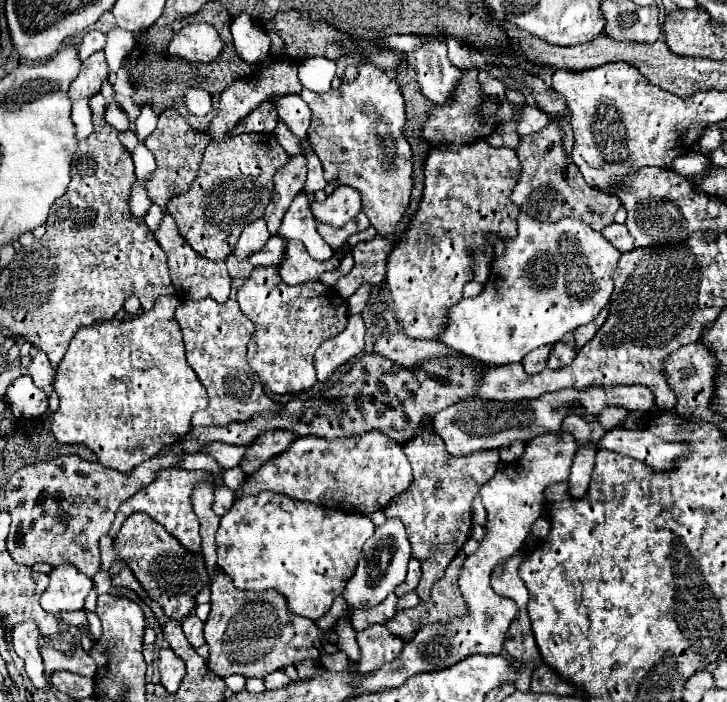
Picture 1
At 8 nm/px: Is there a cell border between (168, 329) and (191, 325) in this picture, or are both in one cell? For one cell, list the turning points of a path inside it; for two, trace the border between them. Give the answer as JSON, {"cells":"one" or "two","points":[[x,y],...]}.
{"cells":"two","points":[[180,302],[175,317],[182,329],[186,360],[192,367],[192,370],[198,375],[204,388],[206,388],[209,403]]}

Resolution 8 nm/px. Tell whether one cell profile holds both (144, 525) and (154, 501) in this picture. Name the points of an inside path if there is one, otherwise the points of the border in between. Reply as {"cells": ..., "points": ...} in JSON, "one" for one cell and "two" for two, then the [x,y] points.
{"cells":"two","points":[[114,538],[128,516],[136,512],[145,512],[158,522],[160,526],[163,526],[168,534],[177,538],[183,547],[189,548],[192,552]]}

